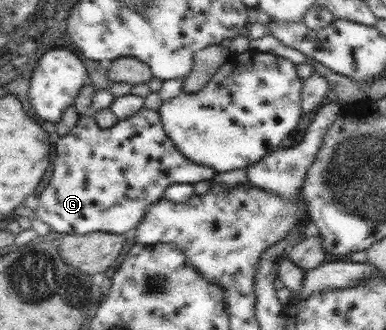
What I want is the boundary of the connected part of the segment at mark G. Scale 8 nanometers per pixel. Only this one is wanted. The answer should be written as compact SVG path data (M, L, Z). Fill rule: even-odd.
M142 107L130 118L119 120L110 128L102 128L94 116L80 116L72 130L59 137L56 143L56 158L50 184L38 196L36 217L50 226L54 232L85 235L88 233L123 234L136 229L142 223L150 206L165 197L166 190L176 183L196 184L202 180L213 180L214 168L199 165L186 158L172 139L166 135L159 111Z

